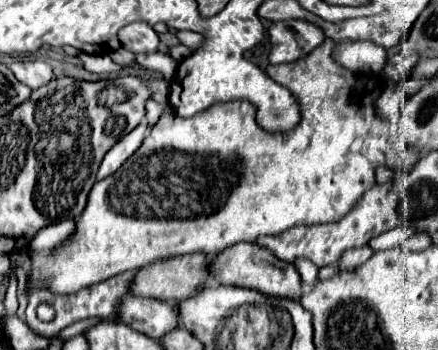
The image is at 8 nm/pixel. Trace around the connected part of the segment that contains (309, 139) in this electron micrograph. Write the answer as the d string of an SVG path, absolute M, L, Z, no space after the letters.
M325 37L323 45L315 47L307 57L267 67L265 73L275 83L287 87L299 103L299 125L281 133L265 131L255 121L257 107L249 101L243 101L241 105L237 105L237 101L217 103L201 115L187 119L177 117L169 105L169 81L149 79L147 87L153 99L167 105L167 111L163 111L139 151L123 163L117 173L111 173L93 185L87 207L81 217L75 219L75 233L67 243L39 255L39 261L31 261L27 287L45 287L57 295L77 293L105 281L107 277L141 269L157 259L199 251L215 255L233 243L251 243L261 235L281 235L295 225L337 221L343 213L349 213L351 205L355 205L363 191L375 185L377 165L387 165L389 169L407 173L407 169L411 169L419 159L419 153L415 153L407 143L400 122L402 115L391 123L381 121L373 113L373 101L381 93L379 81L373 77L357 77L341 65L335 65L331 59L333 49L333 41Z

